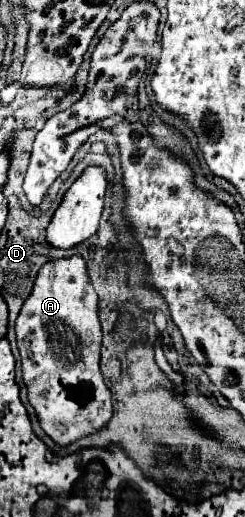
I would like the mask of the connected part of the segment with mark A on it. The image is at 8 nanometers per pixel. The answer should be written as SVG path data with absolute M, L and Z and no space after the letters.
M75 254L71 258L61 258L53 262L45 262L41 266L37 280L29 298L23 302L17 324L17 348L21 354L23 382L29 392L29 402L37 412L41 428L53 438L57 444L65 446L81 436L89 436L91 432L103 428L111 414L111 394L103 384L103 376L99 370L99 352L101 352L101 320L99 320L99 304L97 292L87 274L87 262Z

